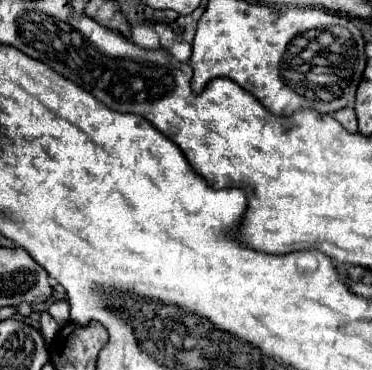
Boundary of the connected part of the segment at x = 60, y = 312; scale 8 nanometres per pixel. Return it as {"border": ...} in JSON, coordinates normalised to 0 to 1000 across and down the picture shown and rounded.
{"border":[[[148,811],[148,816],[126,832],[126,843],[153,865],[159,881],[175,876],[175,870],[185,870],[185,822],[180,822],[180,811]]]}

